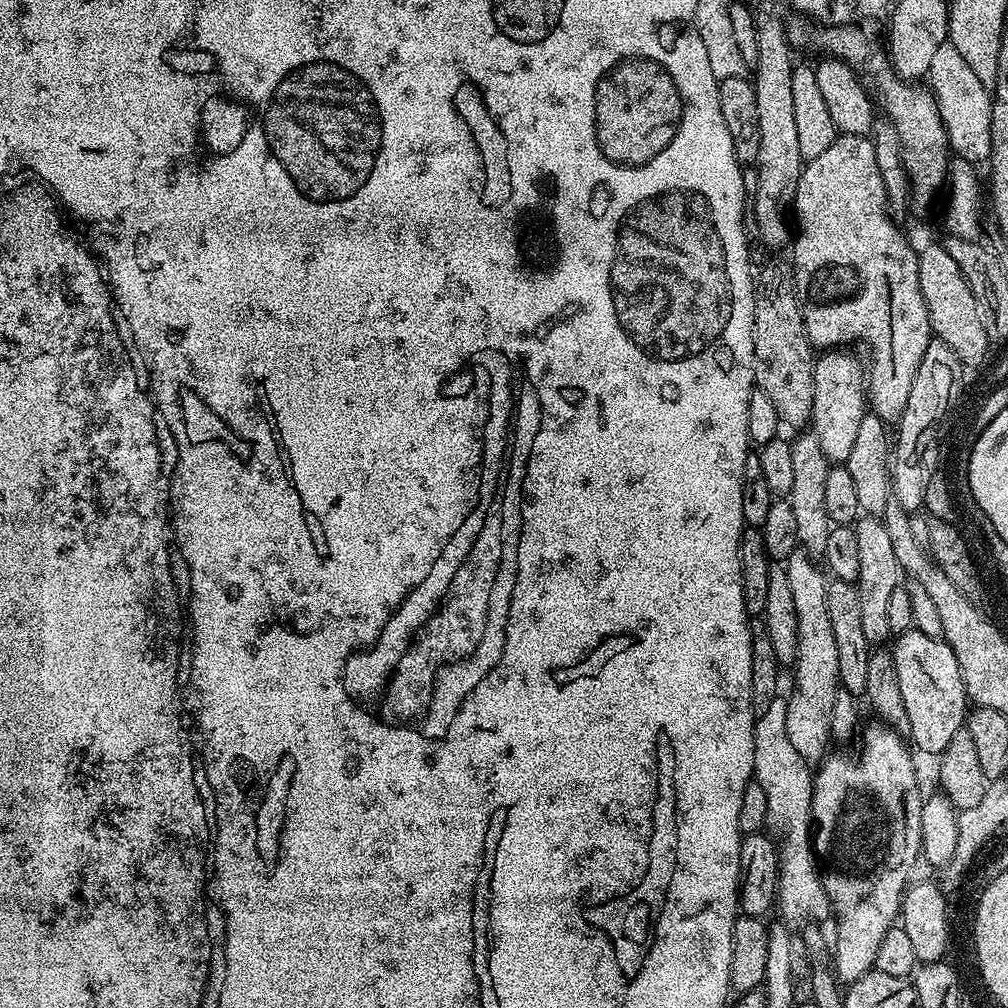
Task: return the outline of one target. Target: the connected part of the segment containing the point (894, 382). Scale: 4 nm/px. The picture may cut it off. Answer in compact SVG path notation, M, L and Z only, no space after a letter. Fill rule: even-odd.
M837 135L836 140L831 144L831 146L824 151L822 154L818 154L818 158L807 161L804 165L804 169L800 171L800 177L798 178L798 190L796 191L796 207L794 209L794 228L795 236L794 243L791 245L790 253L790 263L792 266L792 272L796 276L796 293L800 299L800 309L802 310L802 322L806 326L806 334L808 335L808 341L811 342L813 349L816 350L836 350L841 346L856 346L856 344L861 340L866 347L872 351L872 368L870 364L870 379L866 384L866 400L870 405L871 415L877 416L878 418L884 420L885 422L896 422L899 421L900 415L906 410L906 398L910 398L910 386L914 386L914 374L918 374L918 366L922 362L922 354L926 354L926 346L933 340L932 335L932 323L930 322L930 314L926 310L926 302L922 298L922 290L918 286L918 252L908 245L905 233L901 231L895 220L892 219L888 214L888 199L886 198L886 190L882 186L882 174L878 170L878 158L874 158L874 146L872 145L871 139L867 136L842 136Z

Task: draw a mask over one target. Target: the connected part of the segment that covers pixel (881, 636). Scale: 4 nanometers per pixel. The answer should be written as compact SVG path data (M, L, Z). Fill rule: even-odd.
M864 514L857 519L854 527L858 534L858 551L862 562L855 583L858 590L858 615L862 618L862 631L866 634L869 645L880 646L890 636L888 599L893 596L896 588L901 587L902 571L894 556L893 543L890 542L889 531L883 519Z

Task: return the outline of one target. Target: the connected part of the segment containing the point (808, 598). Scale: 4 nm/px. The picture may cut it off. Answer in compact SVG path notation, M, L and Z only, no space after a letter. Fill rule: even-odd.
M803 550L791 552L783 566L797 616L796 689L787 697L786 734L790 734L790 743L803 760L809 766L816 766L829 751L828 744L832 740L830 714L834 711L834 694L840 689L838 642L834 642L834 626L830 626L830 610L826 606L828 580L821 565Z

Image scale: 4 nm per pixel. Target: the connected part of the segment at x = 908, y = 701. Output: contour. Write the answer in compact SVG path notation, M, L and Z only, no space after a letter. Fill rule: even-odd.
M913 630L899 633L895 640L896 645L891 645L890 651L894 670L898 670L898 686L902 690L906 718L910 722L907 735L913 740L911 743L916 743L924 752L944 752L946 746L950 746L950 738L965 727L966 713L970 708L958 659L944 639L930 638L930 634Z

